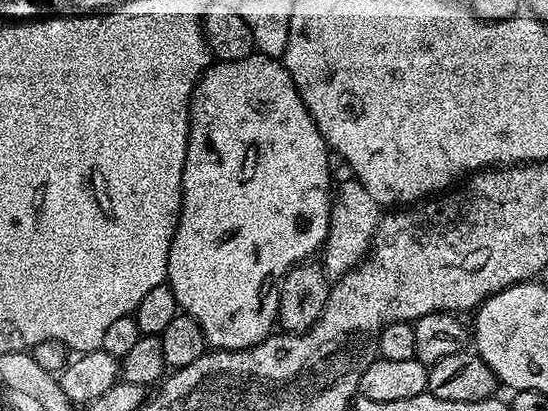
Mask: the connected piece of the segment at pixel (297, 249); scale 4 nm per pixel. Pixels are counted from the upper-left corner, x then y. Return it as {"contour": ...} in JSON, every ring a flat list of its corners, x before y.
{"contour":[[253,54,241,60,213,62,205,68,200,81,196,84,196,89,192,92,192,101,188,107,188,153,184,163,184,193,180,203,178,226,170,242,166,283,172,289,177,309,183,315,194,318,194,322,198,322,204,335,204,343,209,349,240,352,243,348,253,348,258,342,273,335,278,324,280,281,295,265,305,263,309,258,314,257,312,255,315,252,317,255,328,238,334,195,334,183,327,166,329,153,328,143,322,138,290,74,279,59]]}

